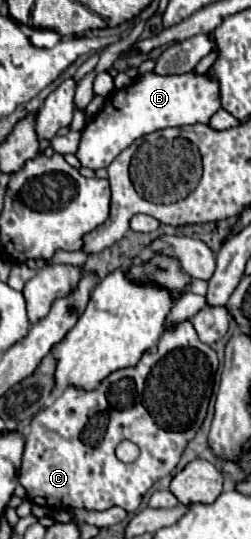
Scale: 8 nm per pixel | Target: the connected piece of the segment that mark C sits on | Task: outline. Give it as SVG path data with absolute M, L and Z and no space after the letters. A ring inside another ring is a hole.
M206 305L192 317L192 321L186 319L174 323L172 327L166 327L162 337L158 339L156 353L142 355L138 365L114 371L114 375L102 379L102 383L94 391L78 391L78 387L68 387L60 397L56 397L56 401L50 407L40 411L32 419L26 431L20 485L26 489L28 499L48 509L84 507L102 511L112 505L118 505L128 513L134 513L144 493L154 485L154 481L168 475L176 467L186 443L202 425L208 409L208 399L212 395L214 375L218 369L218 355L210 345L224 337L226 331L226 307ZM122 439L130 439L140 447L140 457L134 463L122 463L116 459L114 449Z

